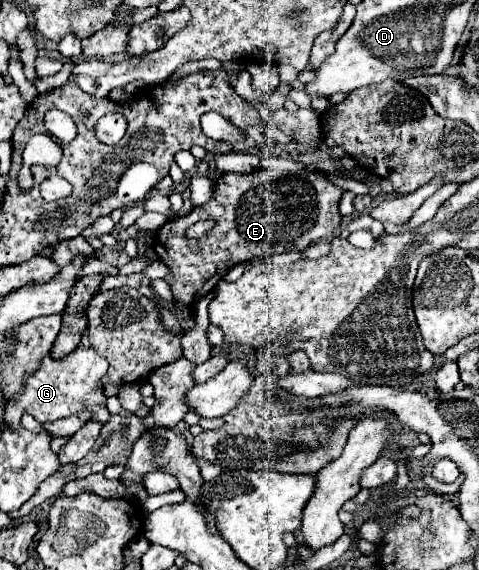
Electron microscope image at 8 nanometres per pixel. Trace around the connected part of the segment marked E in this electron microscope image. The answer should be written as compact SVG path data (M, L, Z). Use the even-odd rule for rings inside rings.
M258 169L248 175L224 173L208 203L194 207L192 213L172 219L158 229L154 239L154 251L170 267L170 277L166 279L178 303L188 307L194 305L202 295L210 293L220 279L238 263L250 261L254 257L270 257L286 251L304 251L322 237L330 237L342 217L338 213L338 203L344 189L334 185L324 173L302 169L290 173L282 179L282 173ZM214 219L216 225L208 239L202 241L200 251L192 249L184 233L194 221Z

